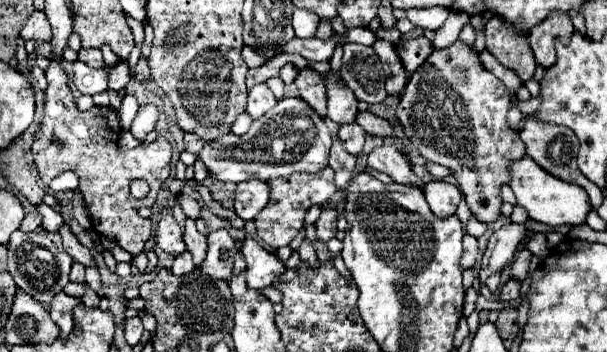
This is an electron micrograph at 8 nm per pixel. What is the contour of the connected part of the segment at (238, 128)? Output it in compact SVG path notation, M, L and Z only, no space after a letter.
M246 111L242 113L242 115L238 115L238 119L234 121L234 125L232 125L232 133L234 135L244 135L248 129L250 129L250 125L252 125L252 117L250 115L246 115Z

